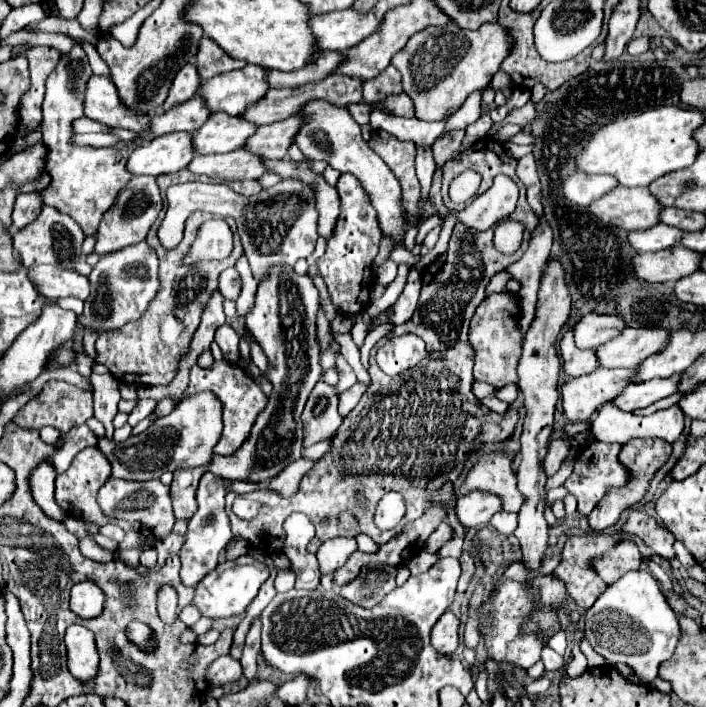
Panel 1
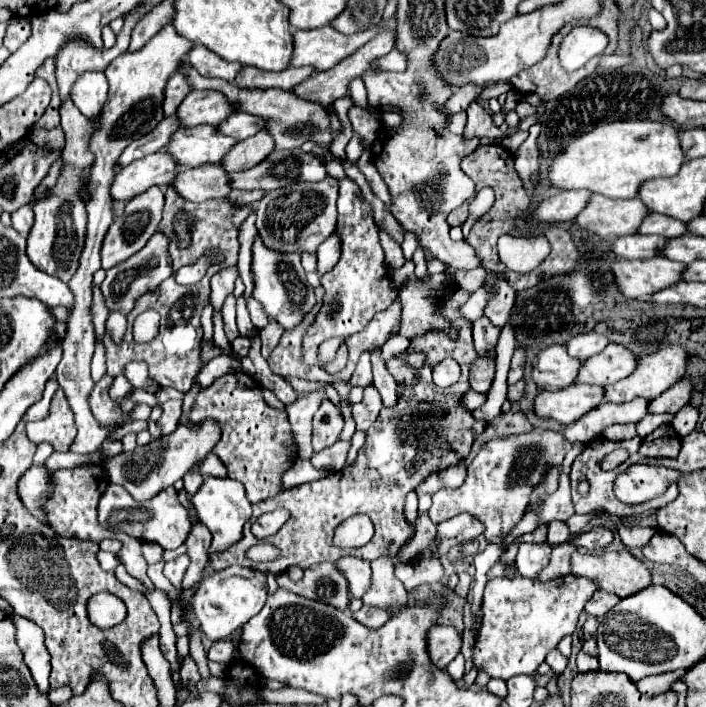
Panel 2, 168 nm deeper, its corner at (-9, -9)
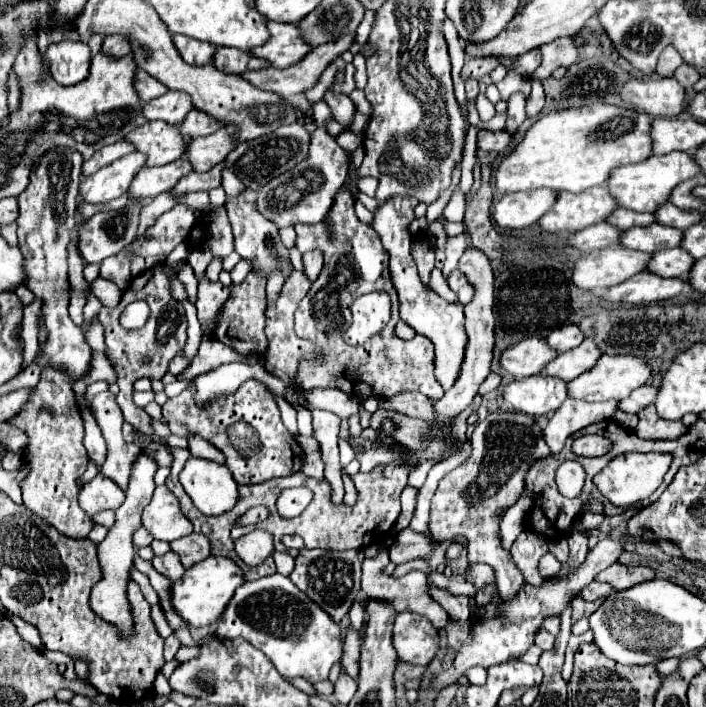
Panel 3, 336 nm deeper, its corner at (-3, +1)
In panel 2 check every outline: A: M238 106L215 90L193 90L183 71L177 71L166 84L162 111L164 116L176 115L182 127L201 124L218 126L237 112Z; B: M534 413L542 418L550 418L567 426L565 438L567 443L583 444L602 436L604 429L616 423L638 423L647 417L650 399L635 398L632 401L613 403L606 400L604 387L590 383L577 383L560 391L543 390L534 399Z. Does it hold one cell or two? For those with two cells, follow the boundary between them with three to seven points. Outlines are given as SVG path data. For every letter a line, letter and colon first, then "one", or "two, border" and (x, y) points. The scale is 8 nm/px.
A: two, border (192, 89), (176, 108), (176, 114)
B: two, border (607, 401), (591, 408), (567, 426)

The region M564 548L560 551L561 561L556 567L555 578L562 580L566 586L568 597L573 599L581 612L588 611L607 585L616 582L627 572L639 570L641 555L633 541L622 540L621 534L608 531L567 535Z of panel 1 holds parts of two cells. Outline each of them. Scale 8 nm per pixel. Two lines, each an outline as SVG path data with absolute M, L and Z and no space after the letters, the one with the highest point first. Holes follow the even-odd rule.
M608 531L582 533L581 535L567 535L567 541L565 542L564 548L560 551L561 561L559 566L556 567L554 573L555 578L562 580L566 586L568 597L573 599L575 604L579 606L581 612L588 611L600 594L603 594L606 590L607 585L598 574L590 567L592 558L604 551L612 549L615 544L620 542L621 534L609 533Z
M620 540L615 546L592 558L590 567L606 585L613 584L627 572L639 570L641 555L638 546L630 540Z

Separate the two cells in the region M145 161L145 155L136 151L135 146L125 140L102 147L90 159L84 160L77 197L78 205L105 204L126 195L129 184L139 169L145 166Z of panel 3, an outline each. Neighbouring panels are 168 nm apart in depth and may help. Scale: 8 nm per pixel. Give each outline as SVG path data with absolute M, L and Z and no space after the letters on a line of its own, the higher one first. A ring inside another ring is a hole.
M125 140L116 141L116 143L112 145L102 147L102 149L96 151L90 159L84 160L81 169L82 178L91 176L92 173L97 172L98 169L110 165L113 161L119 160L121 157L124 157L124 155L133 153L133 151L136 151L135 146Z
M133 151L98 169L91 176L82 178L78 190L78 205L105 204L126 195L129 184L139 169L145 166L145 161L143 153Z

